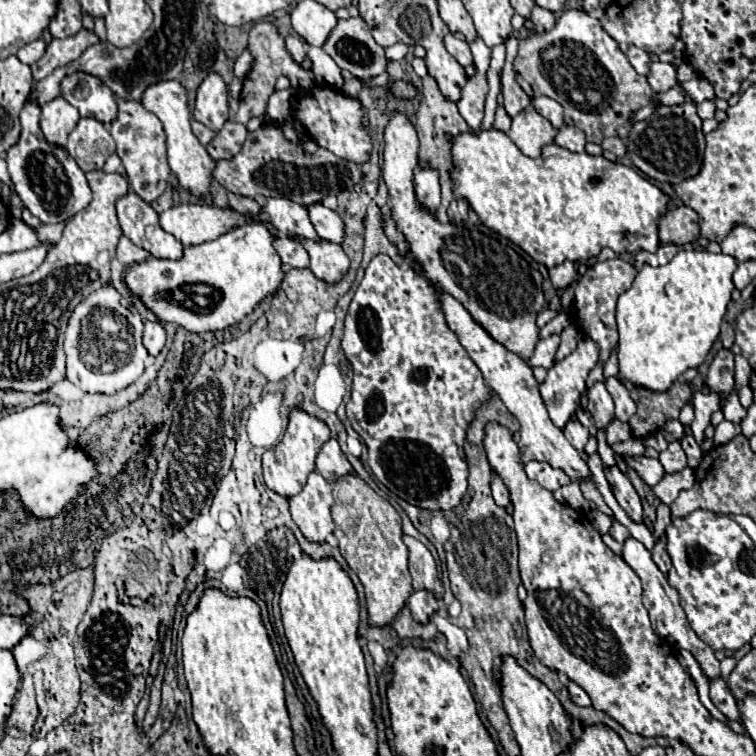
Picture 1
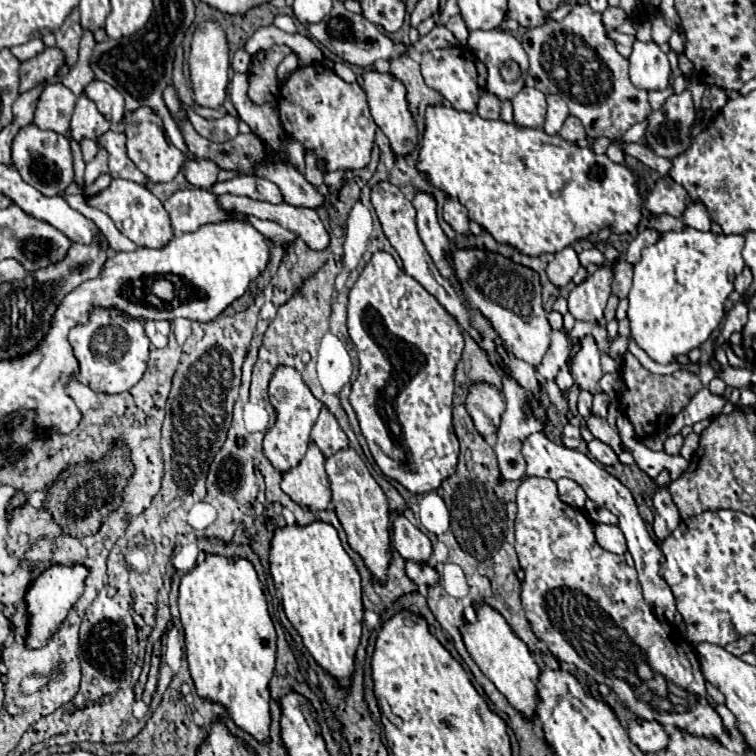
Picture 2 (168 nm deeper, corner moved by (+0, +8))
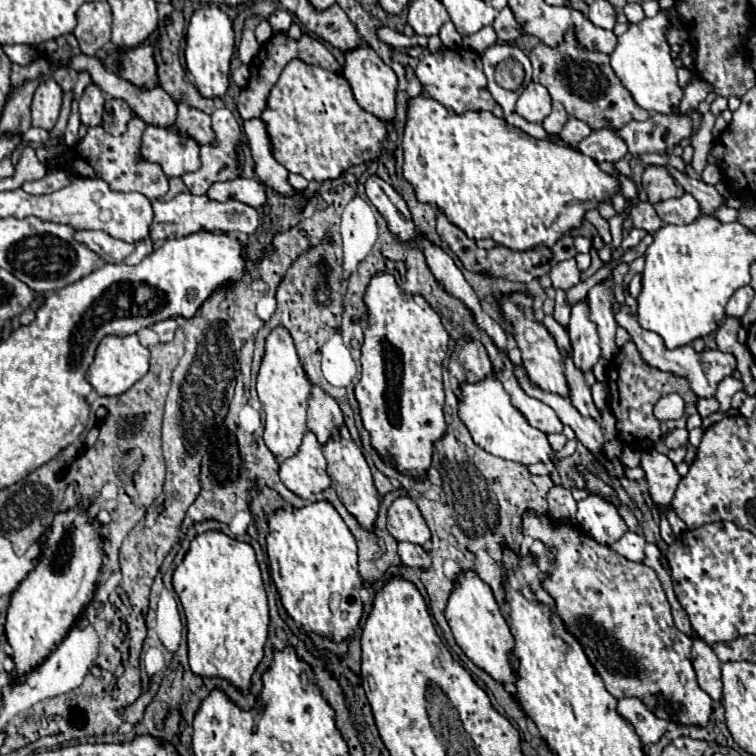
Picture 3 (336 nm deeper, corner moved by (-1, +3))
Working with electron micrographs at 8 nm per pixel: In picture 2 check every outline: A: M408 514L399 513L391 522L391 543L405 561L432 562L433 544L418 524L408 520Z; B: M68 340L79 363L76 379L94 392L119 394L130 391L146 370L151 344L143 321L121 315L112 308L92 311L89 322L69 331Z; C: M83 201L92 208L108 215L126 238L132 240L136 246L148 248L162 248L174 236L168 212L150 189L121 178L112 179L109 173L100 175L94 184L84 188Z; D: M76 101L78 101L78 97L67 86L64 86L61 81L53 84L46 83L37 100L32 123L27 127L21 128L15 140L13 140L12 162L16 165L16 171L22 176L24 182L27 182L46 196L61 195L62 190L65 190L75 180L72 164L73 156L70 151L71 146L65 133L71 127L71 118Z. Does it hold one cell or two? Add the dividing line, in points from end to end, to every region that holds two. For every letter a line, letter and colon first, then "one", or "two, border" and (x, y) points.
A: one
B: one
C: two, border (112, 179), (104, 188), (83, 197)
D: two, border (31, 123), (42, 129), (51, 129), (64, 135)

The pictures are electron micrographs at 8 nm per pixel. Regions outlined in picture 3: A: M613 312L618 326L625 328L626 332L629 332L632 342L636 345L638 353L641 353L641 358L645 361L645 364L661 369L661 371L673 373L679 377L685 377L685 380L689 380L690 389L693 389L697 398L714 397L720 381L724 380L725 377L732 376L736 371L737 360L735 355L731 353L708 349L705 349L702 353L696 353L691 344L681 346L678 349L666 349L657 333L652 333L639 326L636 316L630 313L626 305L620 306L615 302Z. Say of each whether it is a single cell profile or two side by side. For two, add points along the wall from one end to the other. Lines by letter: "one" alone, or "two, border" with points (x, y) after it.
A: one

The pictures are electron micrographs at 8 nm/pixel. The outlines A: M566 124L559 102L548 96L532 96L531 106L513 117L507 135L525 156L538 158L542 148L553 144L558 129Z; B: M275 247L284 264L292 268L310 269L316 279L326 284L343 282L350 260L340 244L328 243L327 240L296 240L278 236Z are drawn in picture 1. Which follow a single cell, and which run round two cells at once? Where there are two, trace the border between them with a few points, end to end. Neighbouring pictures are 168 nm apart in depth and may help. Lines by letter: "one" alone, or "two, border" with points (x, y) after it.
A: two, border (531, 107), (543, 115), (557, 129)
B: two, border (301, 242), (301, 245), (308, 254), (310, 268)

